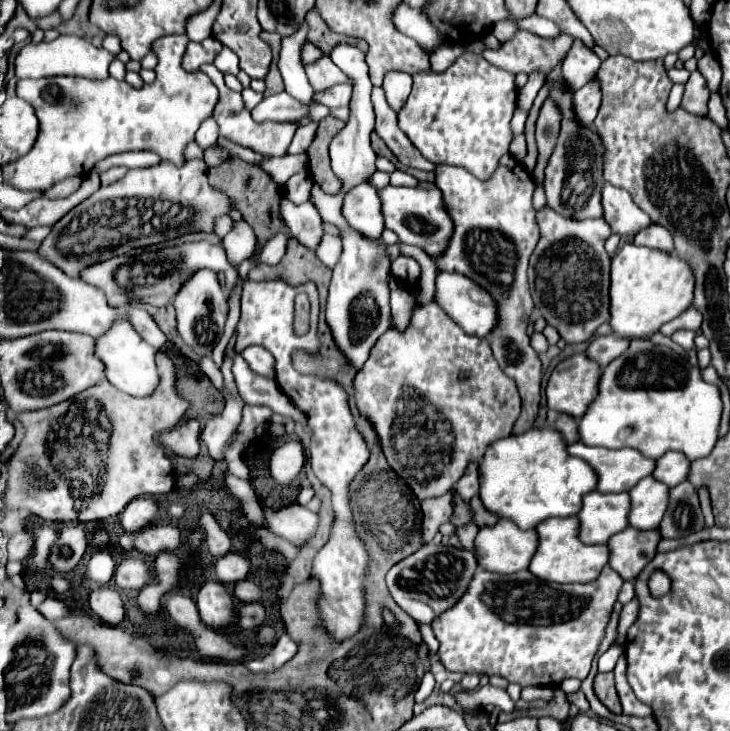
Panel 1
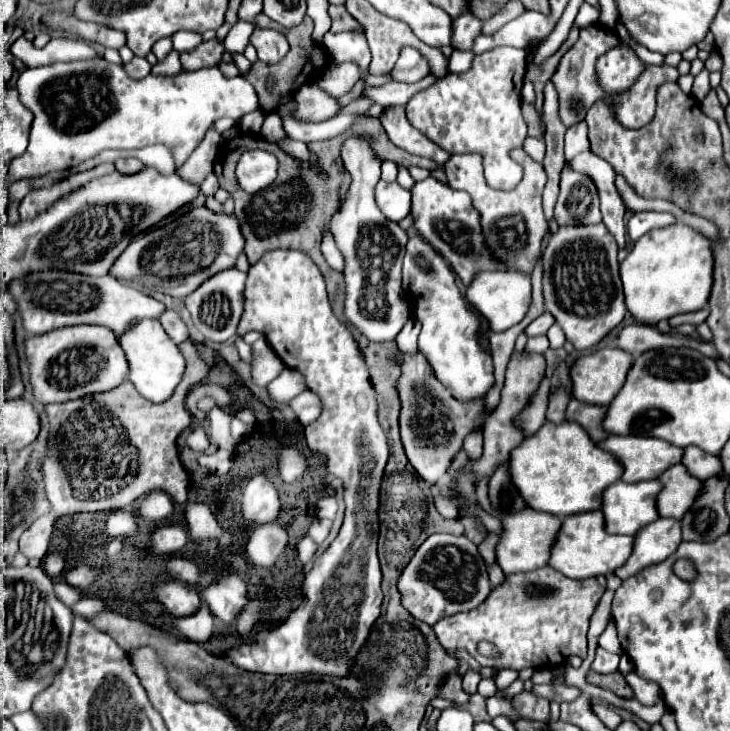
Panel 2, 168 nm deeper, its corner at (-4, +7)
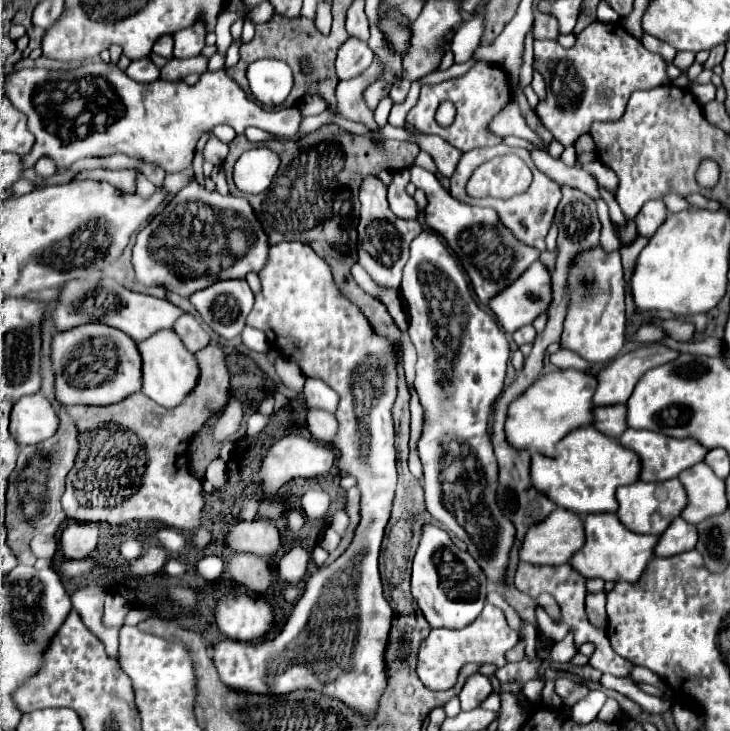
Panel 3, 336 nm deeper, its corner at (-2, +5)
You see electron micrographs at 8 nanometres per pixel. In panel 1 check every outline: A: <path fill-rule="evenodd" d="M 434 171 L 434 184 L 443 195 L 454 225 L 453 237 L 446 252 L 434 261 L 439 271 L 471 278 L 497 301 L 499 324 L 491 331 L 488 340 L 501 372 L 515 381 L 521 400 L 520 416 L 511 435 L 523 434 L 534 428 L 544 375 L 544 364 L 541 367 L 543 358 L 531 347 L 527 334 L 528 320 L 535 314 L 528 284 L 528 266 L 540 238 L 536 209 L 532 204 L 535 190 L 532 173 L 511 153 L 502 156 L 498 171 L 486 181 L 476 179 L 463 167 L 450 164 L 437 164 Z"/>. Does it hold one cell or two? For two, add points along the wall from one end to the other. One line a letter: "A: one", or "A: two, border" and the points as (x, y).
A: one

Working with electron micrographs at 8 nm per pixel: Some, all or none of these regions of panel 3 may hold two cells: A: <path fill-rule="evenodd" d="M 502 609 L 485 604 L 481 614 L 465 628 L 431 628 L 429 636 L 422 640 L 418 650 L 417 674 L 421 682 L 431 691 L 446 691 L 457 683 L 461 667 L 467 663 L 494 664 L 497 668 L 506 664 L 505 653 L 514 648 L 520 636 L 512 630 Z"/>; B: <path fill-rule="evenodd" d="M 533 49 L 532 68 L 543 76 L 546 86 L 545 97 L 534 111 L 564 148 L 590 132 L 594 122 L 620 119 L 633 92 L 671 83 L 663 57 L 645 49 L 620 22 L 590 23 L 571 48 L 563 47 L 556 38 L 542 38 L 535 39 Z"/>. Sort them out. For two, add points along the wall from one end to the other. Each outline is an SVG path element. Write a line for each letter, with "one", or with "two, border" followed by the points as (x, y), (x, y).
A: one
B: one

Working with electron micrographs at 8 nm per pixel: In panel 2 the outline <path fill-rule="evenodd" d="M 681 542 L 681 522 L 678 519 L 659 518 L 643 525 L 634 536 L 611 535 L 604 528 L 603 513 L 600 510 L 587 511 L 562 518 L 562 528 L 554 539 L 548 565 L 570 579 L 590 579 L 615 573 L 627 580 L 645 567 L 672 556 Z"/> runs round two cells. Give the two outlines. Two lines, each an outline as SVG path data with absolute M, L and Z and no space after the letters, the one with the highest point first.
M600 510L577 513L562 518L562 528L554 539L548 565L570 579L582 580L606 576L622 567L632 552L634 536L611 535L604 528L604 517Z
M659 518L643 525L634 535L631 555L614 573L623 580L634 577L645 567L672 556L681 542L681 522L678 519Z

